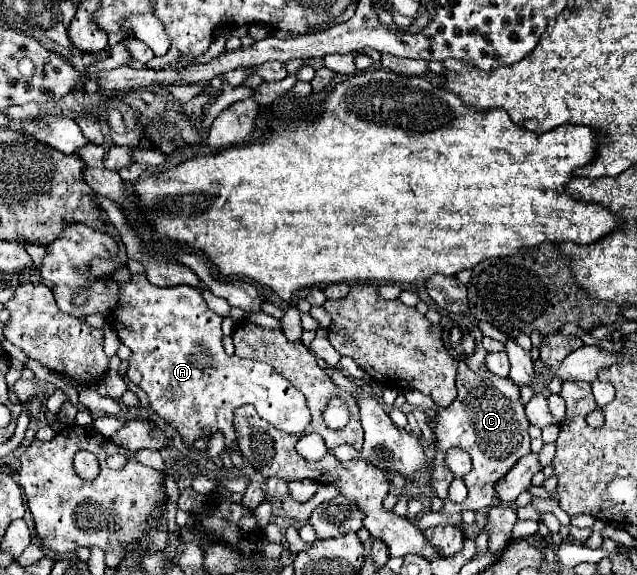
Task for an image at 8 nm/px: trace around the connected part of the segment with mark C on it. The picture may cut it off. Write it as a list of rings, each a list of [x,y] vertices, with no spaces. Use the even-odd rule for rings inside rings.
[[[463,361],[459,363],[457,369],[457,399],[447,409],[443,409],[443,413],[437,415],[435,421],[437,421],[435,425],[437,447],[435,447],[435,467],[433,467],[431,483],[437,495],[443,499],[443,509],[439,513],[429,513],[427,517],[413,521],[413,525],[421,531],[435,525],[461,525],[463,509],[479,511],[495,505],[499,501],[495,493],[497,481],[501,481],[521,457],[531,453],[529,451],[531,437],[527,433],[529,421],[519,401],[519,387],[511,379],[497,379],[497,375],[489,371],[471,371]],[[453,447],[465,449],[471,455],[471,463],[473,463],[471,471],[463,475],[469,495],[461,505],[449,501],[447,495],[447,489],[453,481],[453,473],[445,465],[445,451]]]

